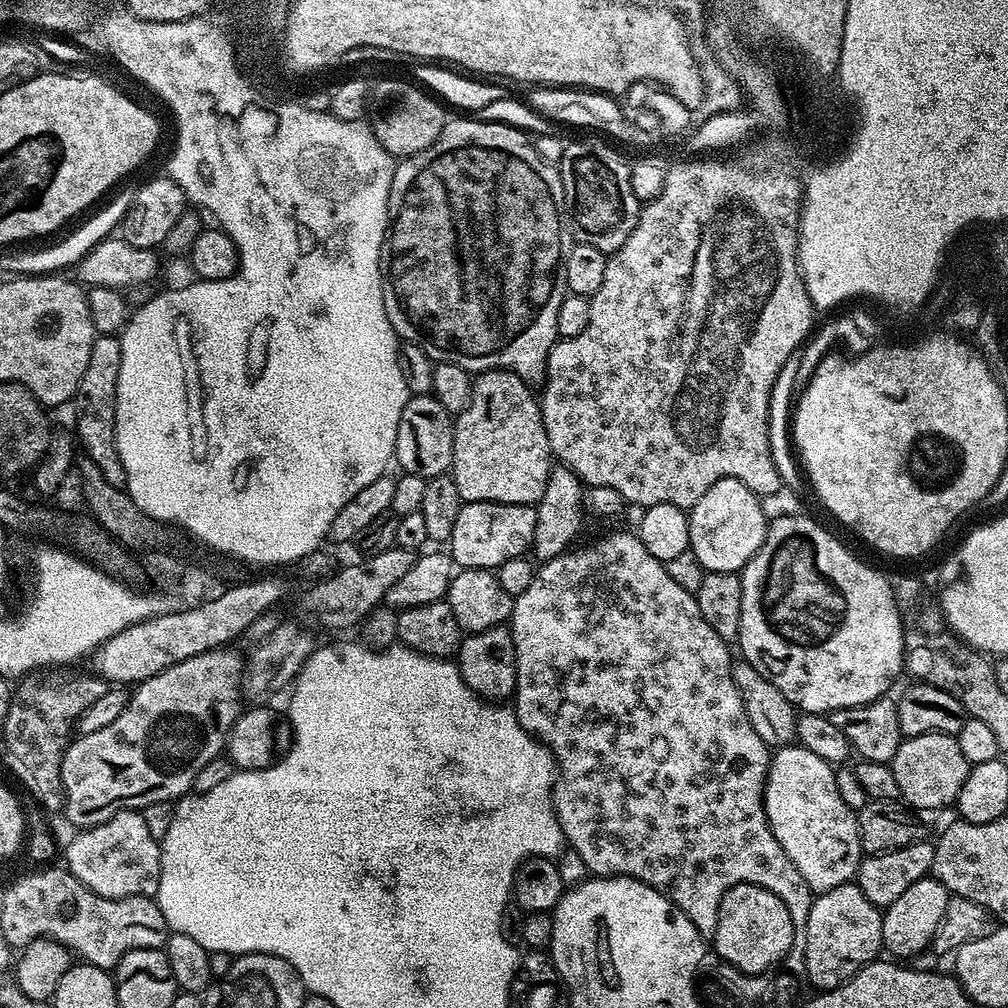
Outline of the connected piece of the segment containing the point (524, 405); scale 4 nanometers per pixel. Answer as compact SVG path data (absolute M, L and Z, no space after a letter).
M481 372L472 381L470 402L455 417L454 454L450 475L454 486L458 486L461 501L498 502L499 504L531 504L540 503L546 490L548 473L554 464L550 459L548 435L540 417L540 402L529 385L513 372Z

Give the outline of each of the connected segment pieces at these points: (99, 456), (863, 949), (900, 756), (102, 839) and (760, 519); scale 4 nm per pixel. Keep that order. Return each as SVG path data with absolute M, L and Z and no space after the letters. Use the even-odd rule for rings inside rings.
M100 334L92 343L90 362L86 366L86 374L82 374L82 382L74 397L76 404L75 435L82 445L83 451L106 474L106 482L115 488L124 488L128 483L126 470L122 466L122 458L116 445L116 387L118 386L118 370L122 366L122 350L120 341L115 335Z
M854 882L819 893L806 918L805 977L816 990L831 990L881 955L884 939L881 909L875 908Z
M946 732L918 734L901 739L890 766L894 770L894 778L898 781L900 800L909 809L925 808L928 812L934 811L935 808L944 808L947 804L948 807L955 805L970 767L966 754L962 754L962 746L958 746L956 736Z
M129 810L114 814L106 822L102 822L93 828L85 828L75 833L76 837L68 844L68 849L63 849L66 867L94 894L111 900L121 900L127 896L155 897L160 881L160 850L161 841L152 837L152 828L144 821L145 813L140 810Z
M734 478L714 482L714 486L710 486L706 494L698 498L696 505L688 512L690 550L697 556L705 573L739 573L762 546L769 521L763 516L760 499L741 480Z

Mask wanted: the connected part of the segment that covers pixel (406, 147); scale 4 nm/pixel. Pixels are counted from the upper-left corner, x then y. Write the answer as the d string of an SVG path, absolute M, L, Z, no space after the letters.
M384 80L374 88L375 99L377 96L380 100L400 100L389 112L382 113L370 124L372 133L392 158L407 158L426 150L440 137L446 123L445 105L423 87L409 83L403 84L400 80Z

